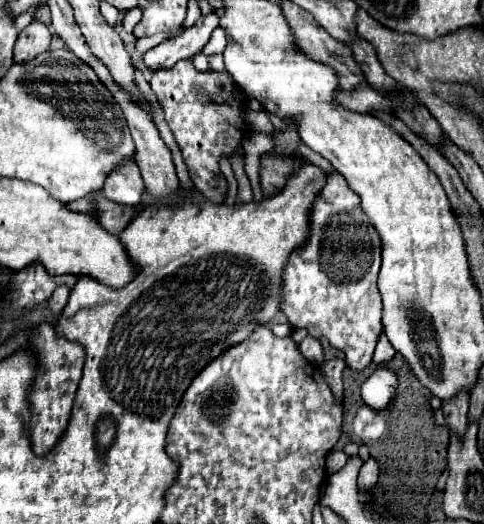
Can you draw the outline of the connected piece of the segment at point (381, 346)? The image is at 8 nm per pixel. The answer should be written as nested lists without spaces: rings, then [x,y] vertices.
[[[382,334],[382,336],[378,338],[376,350],[374,350],[374,364],[388,362],[388,360],[392,360],[392,356],[394,356],[394,348],[392,348],[390,340],[388,340],[388,338]]]

